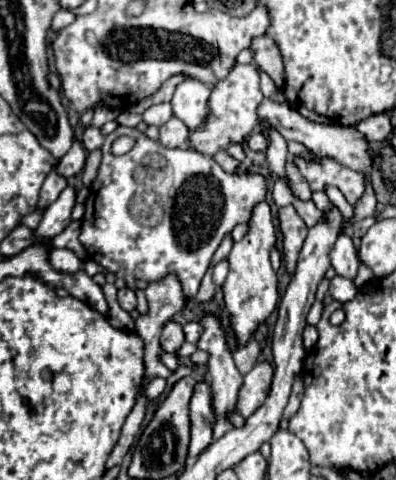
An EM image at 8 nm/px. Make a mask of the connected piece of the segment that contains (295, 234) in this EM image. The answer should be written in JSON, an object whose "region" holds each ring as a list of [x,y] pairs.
{"region":[[[291,204],[279,208],[277,220],[279,220],[279,230],[283,234],[283,266],[287,268],[289,274],[293,274],[299,250],[307,236],[307,226]]]}

